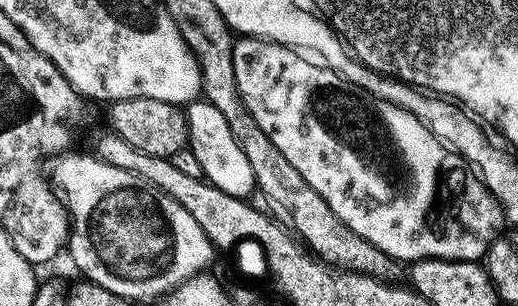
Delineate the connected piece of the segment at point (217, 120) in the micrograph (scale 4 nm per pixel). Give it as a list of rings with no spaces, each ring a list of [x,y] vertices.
[[[204,98],[190,103],[187,115],[189,117],[187,146],[195,154],[195,158],[199,158],[202,177],[212,187],[225,191],[228,195],[242,198],[252,197],[255,191],[255,181],[251,162],[247,162],[247,154],[243,154],[235,134],[231,134],[231,126],[227,126],[227,118],[223,118],[223,114],[219,114],[219,110],[215,110],[215,106]]]

